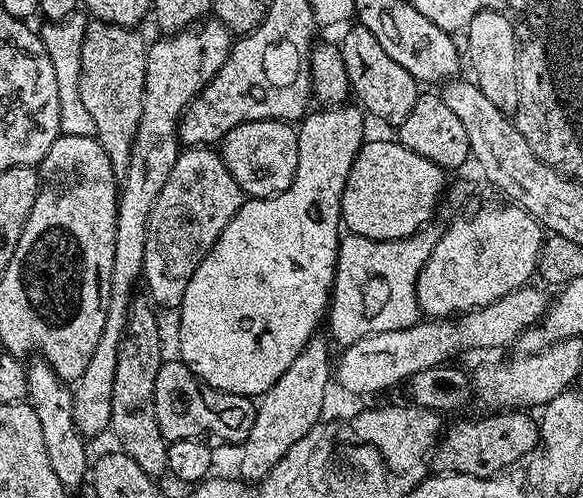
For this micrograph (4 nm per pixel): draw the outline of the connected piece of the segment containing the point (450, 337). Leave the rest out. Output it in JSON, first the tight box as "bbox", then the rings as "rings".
{"bbox":[333,284,549,394],"rings":[[[528,284],[468,314],[419,320],[409,328],[365,336],[365,340],[342,347],[343,355],[338,355],[333,374],[351,394],[379,394],[394,386],[402,387],[417,372],[450,363],[465,350],[499,350],[510,342],[518,343],[520,336],[547,313],[548,307],[549,298],[535,284]]]}

